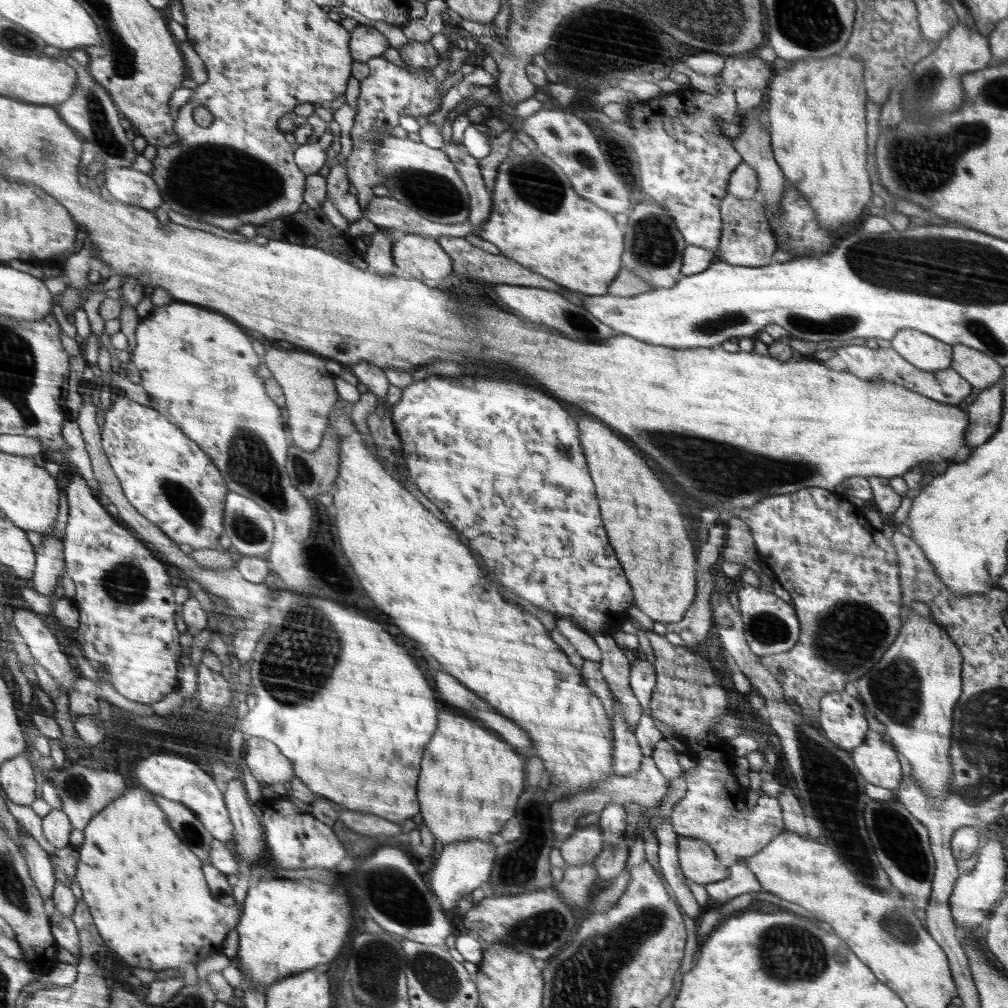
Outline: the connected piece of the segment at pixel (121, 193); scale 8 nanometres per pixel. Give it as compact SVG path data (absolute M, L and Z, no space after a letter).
M133 167L109 169L105 182L114 198L134 206L155 210L165 202L153 175Z

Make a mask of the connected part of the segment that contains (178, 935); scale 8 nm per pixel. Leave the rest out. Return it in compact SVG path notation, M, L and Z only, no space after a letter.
M143 785L130 787L116 802L107 806L106 811L98 814L85 829L85 834L85 844L78 848L81 863L77 879L108 947L122 954L132 966L154 970L159 975L168 968L179 968L183 970L182 979L186 985L197 985L202 960L223 954L224 942L230 932L241 925L242 903L249 890L253 866L246 861L239 862L240 874L236 874L239 882L232 882L236 884L232 886L236 904L226 906L218 902L205 876L205 862L186 846L185 840L174 831L170 816L162 810L156 795Z

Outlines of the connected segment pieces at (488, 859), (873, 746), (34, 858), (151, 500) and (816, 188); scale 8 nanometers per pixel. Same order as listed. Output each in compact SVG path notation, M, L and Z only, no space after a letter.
M496 834L490 838L488 843L472 839L472 841L450 843L442 849L440 858L435 861L433 873L427 877L427 880L431 883L432 891L440 899L441 907L444 910L457 908L464 896L471 895L472 892L487 883L486 880L490 878L490 872L492 872L496 860L496 851L504 844L504 840L499 834Z
M868 729L866 738L860 746L851 750L851 755L859 773L870 783L888 790L901 784L898 754L890 744L882 740L880 733Z
M21 824L20 828L22 828L22 849L29 862L34 881L36 881L42 895L45 896L45 900L54 898L58 878L56 877L56 867L54 863L52 863L52 858L50 854L40 846L40 842Z
M115 397L113 408L106 413L103 443L127 497L144 516L179 544L189 544L198 550L221 548L220 538L225 534L227 498L232 490L217 463L199 442L153 407L144 406L127 397Z
M844 53L821 59L798 59L789 69L775 70L766 88L773 154L787 182L802 193L819 223L831 232L850 220L850 216L856 220L872 194L872 182L866 172L865 69L862 59Z

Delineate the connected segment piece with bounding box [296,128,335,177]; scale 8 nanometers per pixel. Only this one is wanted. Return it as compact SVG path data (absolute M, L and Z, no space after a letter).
M328 128L318 142L314 141L313 144L309 142L296 148L296 163L307 177L318 173L327 164L329 159L326 154L326 148L331 146L334 138L332 129Z

